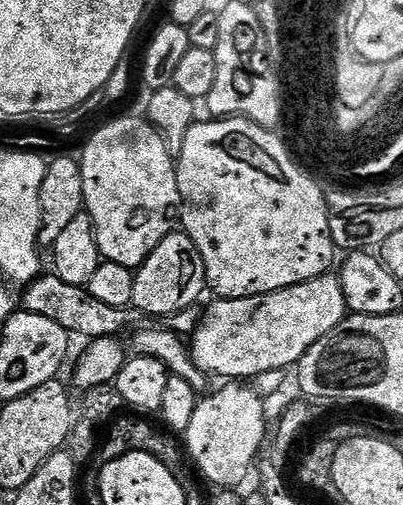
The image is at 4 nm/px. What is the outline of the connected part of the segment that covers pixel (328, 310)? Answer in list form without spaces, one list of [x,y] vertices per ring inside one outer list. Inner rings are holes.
[[[327,273],[312,281],[304,281],[300,285],[292,285],[288,289],[273,291],[267,295],[244,297],[243,299],[213,300],[210,308],[205,308],[202,320],[194,330],[188,346],[194,364],[207,376],[219,375],[222,381],[254,381],[259,375],[269,371],[286,371],[293,368],[336,325],[346,320],[348,308],[342,280],[337,274]]]

